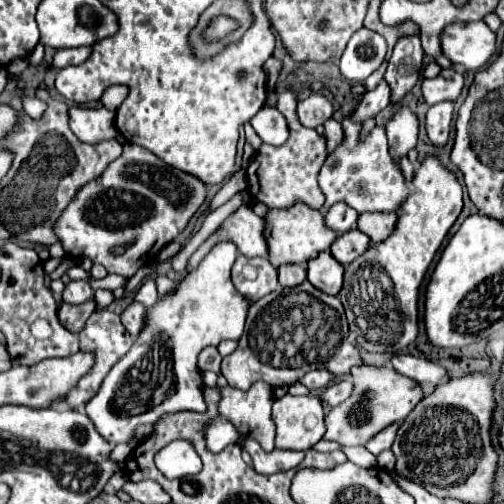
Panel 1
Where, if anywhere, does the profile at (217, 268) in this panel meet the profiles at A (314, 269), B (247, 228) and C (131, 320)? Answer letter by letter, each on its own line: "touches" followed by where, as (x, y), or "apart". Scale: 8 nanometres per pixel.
A: apart
B: touches (213, 247)
C: touches (143, 323)

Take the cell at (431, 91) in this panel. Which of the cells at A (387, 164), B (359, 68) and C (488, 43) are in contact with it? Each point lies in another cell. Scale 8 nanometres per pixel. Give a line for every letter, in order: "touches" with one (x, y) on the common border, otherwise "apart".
A: apart
B: apart
C: touches (457, 68)

